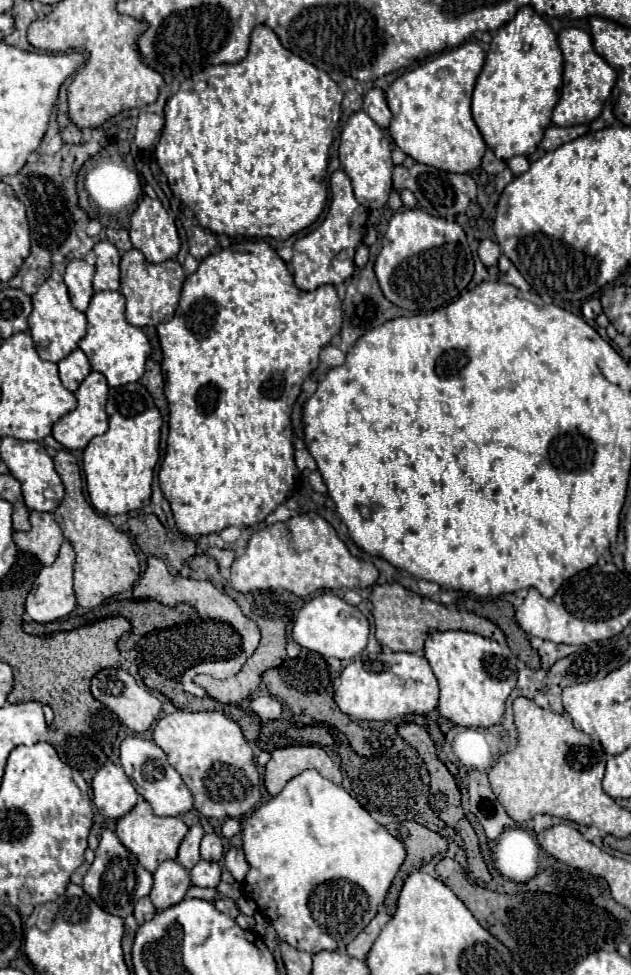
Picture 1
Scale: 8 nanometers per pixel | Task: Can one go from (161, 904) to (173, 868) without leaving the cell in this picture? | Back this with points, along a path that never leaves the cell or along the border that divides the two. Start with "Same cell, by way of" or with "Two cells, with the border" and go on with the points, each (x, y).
Same cell, by way of (163, 884)

